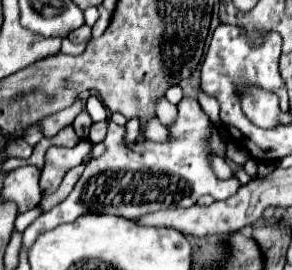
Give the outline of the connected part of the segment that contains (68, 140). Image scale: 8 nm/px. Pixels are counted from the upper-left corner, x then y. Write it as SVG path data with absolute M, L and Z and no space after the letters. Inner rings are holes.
M71 125L63 127L55 137L53 137L53 145L63 145L63 147L73 147L79 143L79 137L75 133L75 129Z

